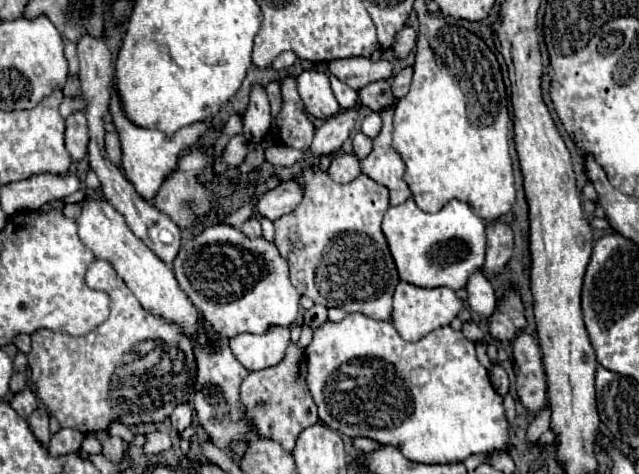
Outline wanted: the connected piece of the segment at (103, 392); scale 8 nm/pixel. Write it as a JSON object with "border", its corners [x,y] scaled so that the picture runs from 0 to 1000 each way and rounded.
{"border":[[[150,549],[135,578],[135,599],[172,620],[172,667],[163,684],[125,713],[81,696],[50,705],[44,772],[59,835],[97,903],[116,903],[128,916],[163,911],[175,890],[191,890],[194,899],[254,890],[279,852],[291,852],[304,823],[307,759],[297,713],[291,713],[275,684],[266,684],[225,654],[169,553]]]}

